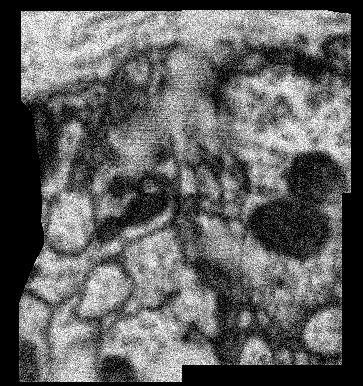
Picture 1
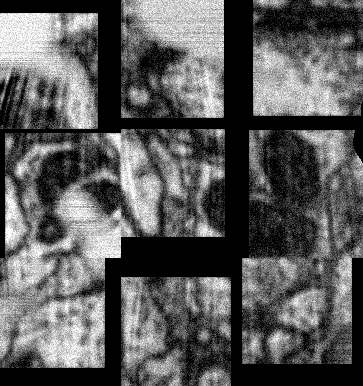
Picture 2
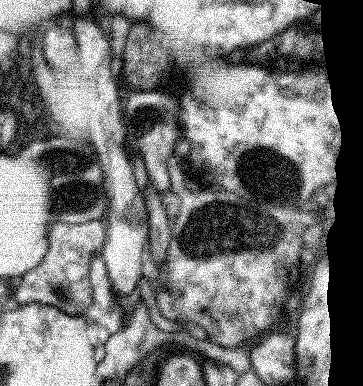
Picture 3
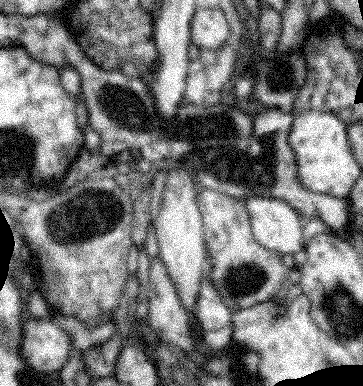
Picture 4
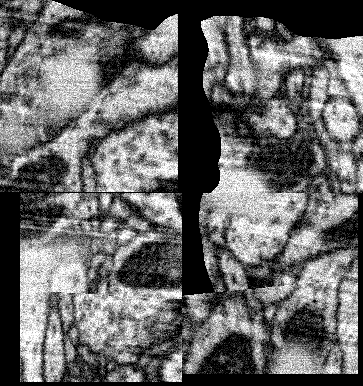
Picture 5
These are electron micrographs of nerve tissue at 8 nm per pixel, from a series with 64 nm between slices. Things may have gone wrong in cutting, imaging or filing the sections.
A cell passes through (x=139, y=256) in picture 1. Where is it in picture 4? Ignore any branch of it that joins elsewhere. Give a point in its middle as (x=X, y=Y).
(x=248, y=276)

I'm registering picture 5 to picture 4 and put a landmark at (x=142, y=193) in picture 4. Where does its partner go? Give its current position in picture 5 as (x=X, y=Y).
(x=101, y=253)

